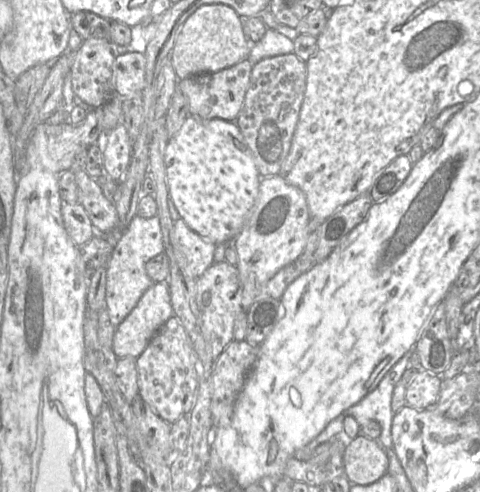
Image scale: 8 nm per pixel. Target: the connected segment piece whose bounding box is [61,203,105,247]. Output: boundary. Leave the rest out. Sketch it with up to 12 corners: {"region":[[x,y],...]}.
{"region":[[62,203],[69,238],[78,247],[105,235],[93,226],[81,204]]}

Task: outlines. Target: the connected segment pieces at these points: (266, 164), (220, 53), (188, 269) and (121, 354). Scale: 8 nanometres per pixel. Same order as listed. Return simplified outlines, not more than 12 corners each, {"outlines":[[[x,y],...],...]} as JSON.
{"outlines":[[[260,60],[236,119],[260,176],[291,149],[308,66]],[[225,4],[191,14],[172,49],[178,80],[245,59],[243,18]],[[175,220],[171,243],[186,275],[214,262],[215,244]],[[154,283],[115,328],[117,358],[137,358],[174,315]]]}

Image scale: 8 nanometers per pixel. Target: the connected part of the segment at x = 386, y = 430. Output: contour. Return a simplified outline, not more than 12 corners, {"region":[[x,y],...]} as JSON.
{"region":[[414,349],[405,353],[378,386],[332,421],[316,439],[294,456],[308,461],[349,420],[377,422],[377,442],[393,450],[392,396]]}

